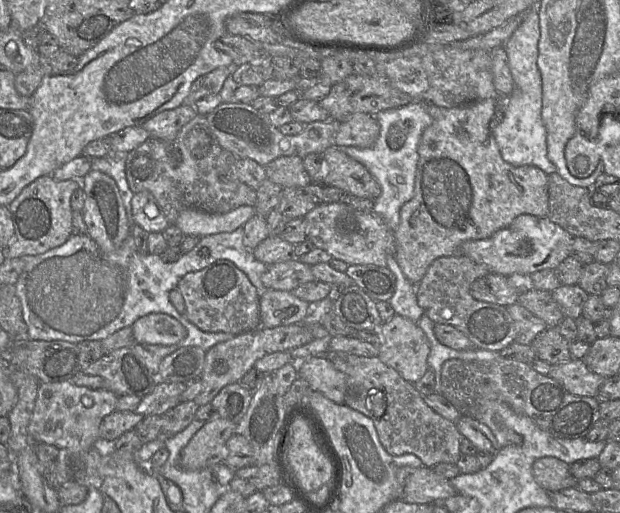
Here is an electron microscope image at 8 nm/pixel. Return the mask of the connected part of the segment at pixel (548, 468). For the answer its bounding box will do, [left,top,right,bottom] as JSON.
[532,457,577,492]

